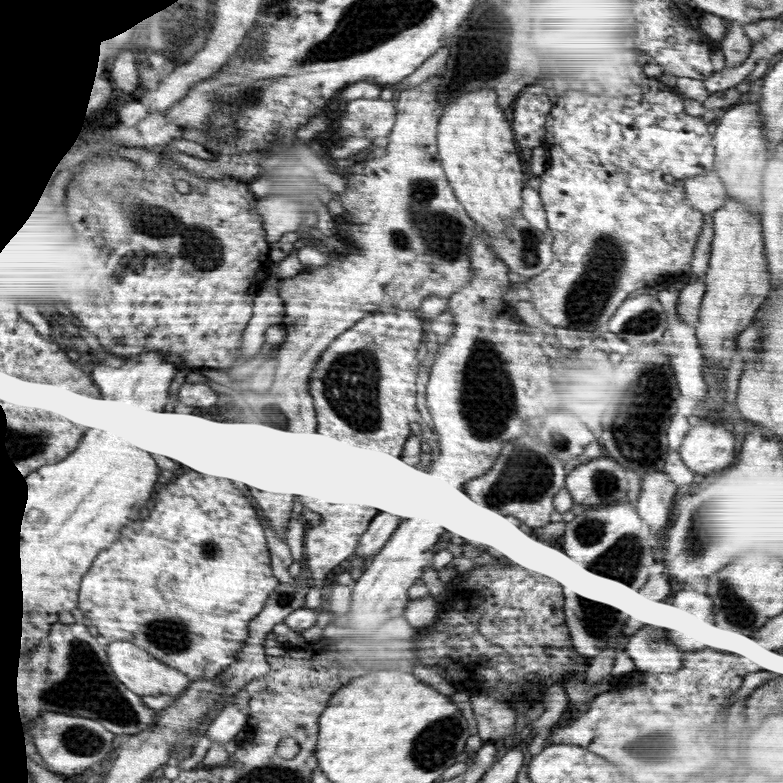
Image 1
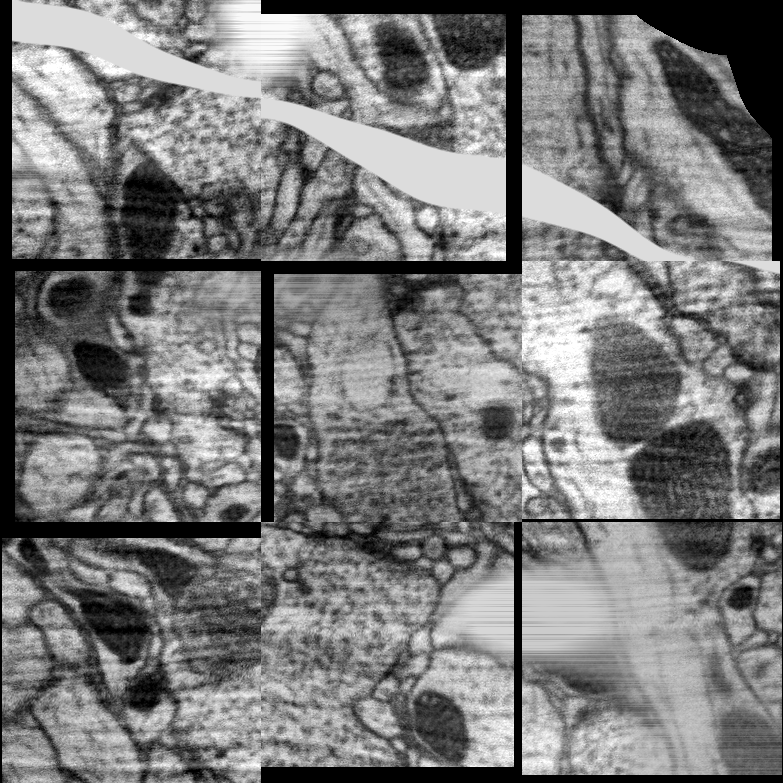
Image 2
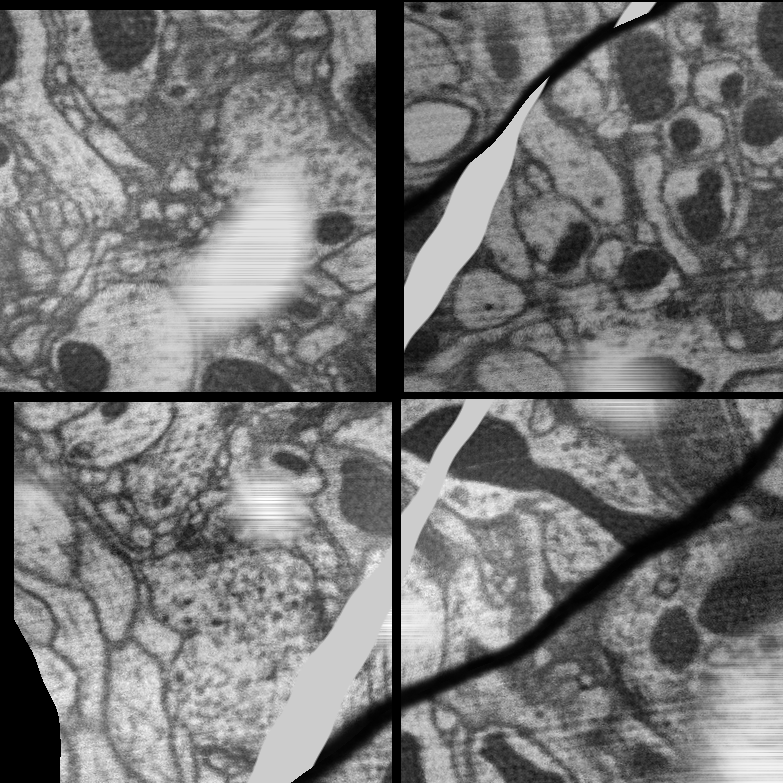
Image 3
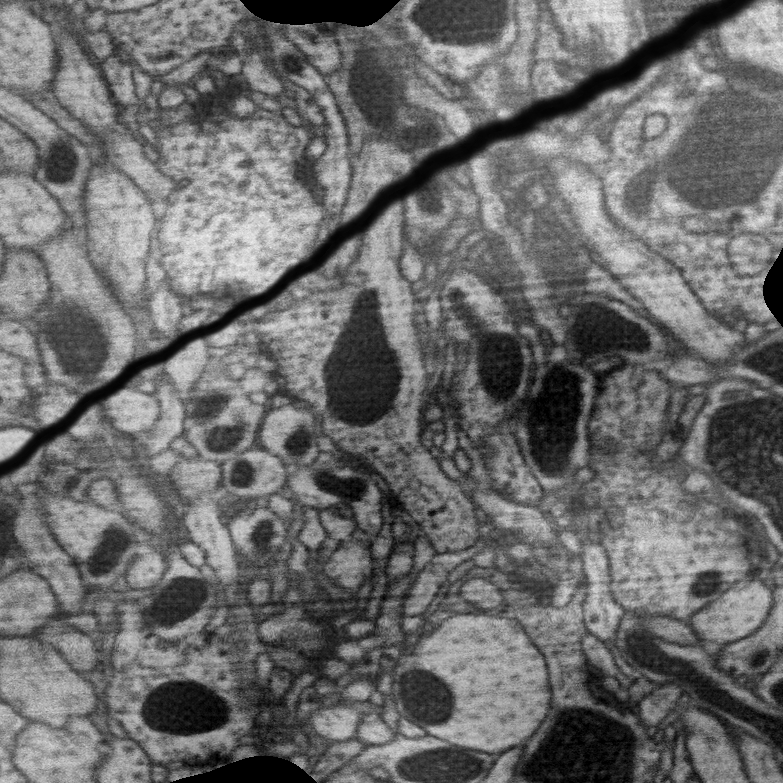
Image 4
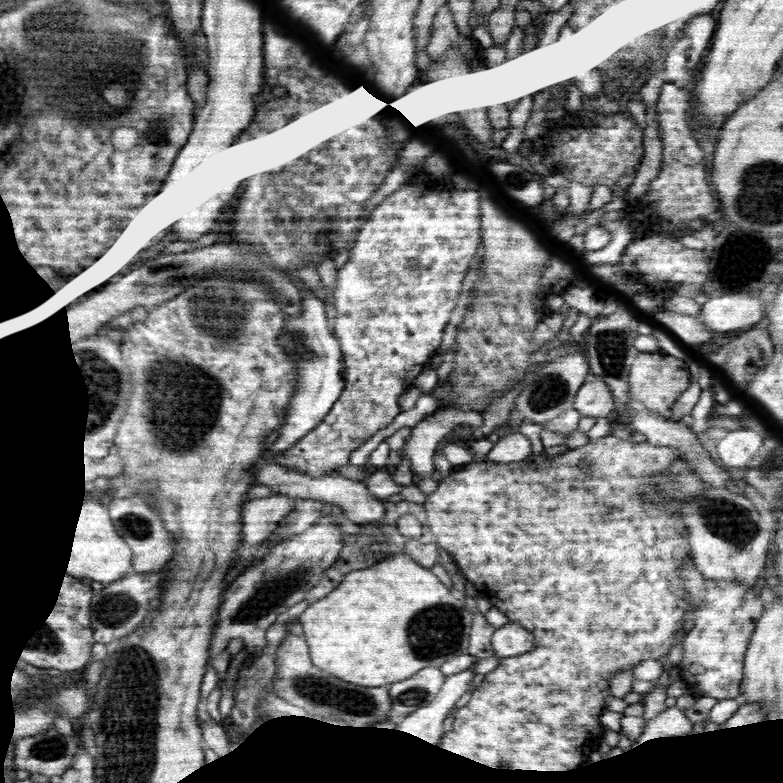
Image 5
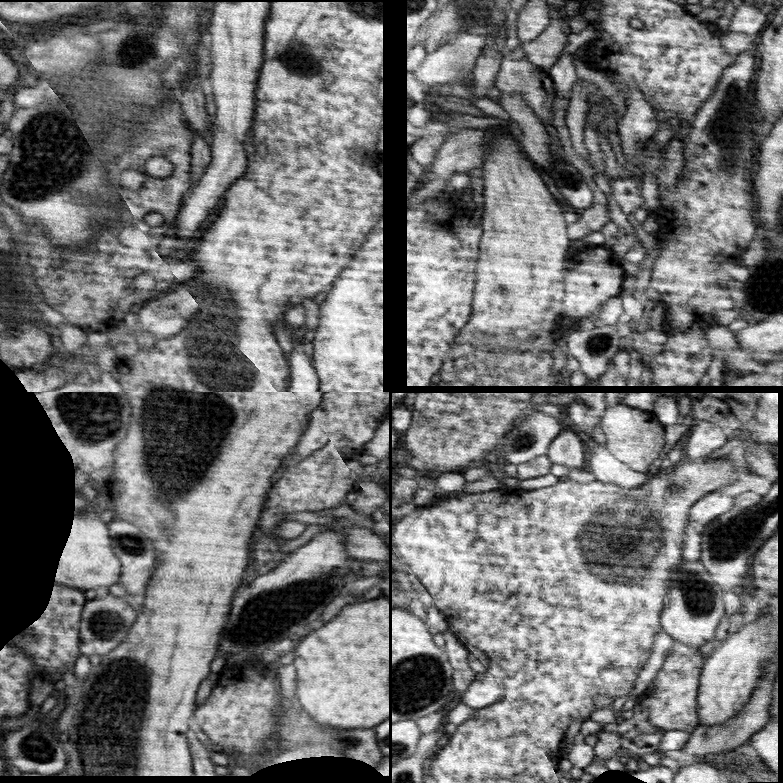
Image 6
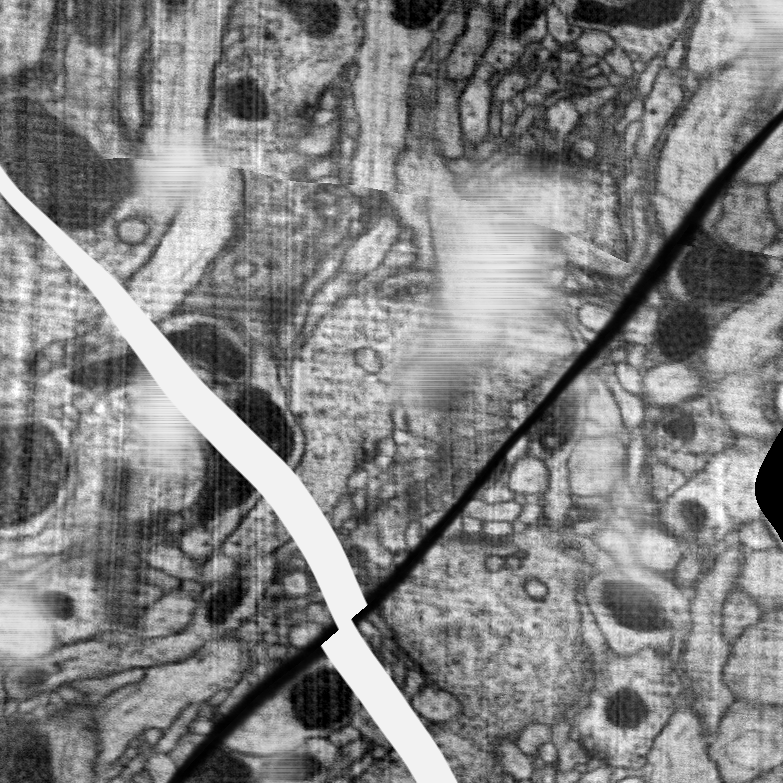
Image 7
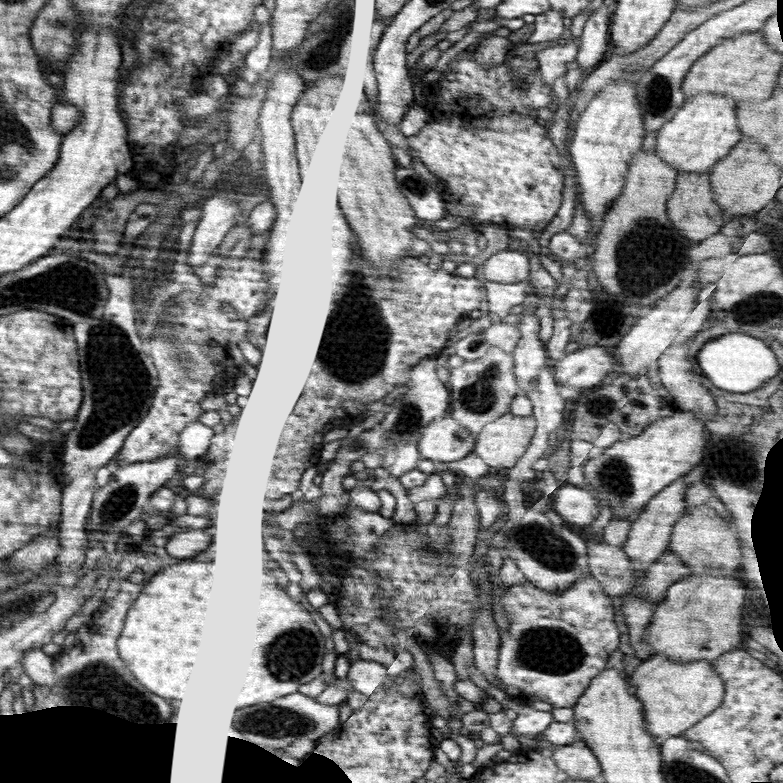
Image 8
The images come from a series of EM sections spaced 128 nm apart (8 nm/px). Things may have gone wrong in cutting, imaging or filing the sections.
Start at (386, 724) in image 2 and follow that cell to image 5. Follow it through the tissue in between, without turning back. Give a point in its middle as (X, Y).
(510, 640)

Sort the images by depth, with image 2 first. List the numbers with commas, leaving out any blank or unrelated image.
2, 6, 5, 7, 8, 4, 3, 1

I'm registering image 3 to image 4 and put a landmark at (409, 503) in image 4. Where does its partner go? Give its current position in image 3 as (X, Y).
(50, 171)

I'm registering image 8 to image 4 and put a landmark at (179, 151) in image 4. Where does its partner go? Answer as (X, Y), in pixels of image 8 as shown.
(546, 86)

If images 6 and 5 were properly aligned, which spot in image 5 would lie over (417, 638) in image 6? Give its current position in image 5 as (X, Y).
(428, 589)

